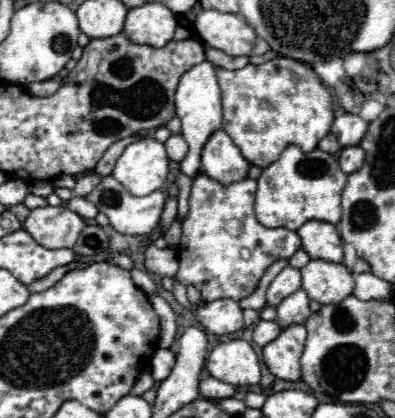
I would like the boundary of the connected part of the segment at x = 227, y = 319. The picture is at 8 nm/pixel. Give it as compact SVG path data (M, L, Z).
M217 299L201 307L197 313L197 321L215 335L227 335L243 329L243 311L233 299Z

